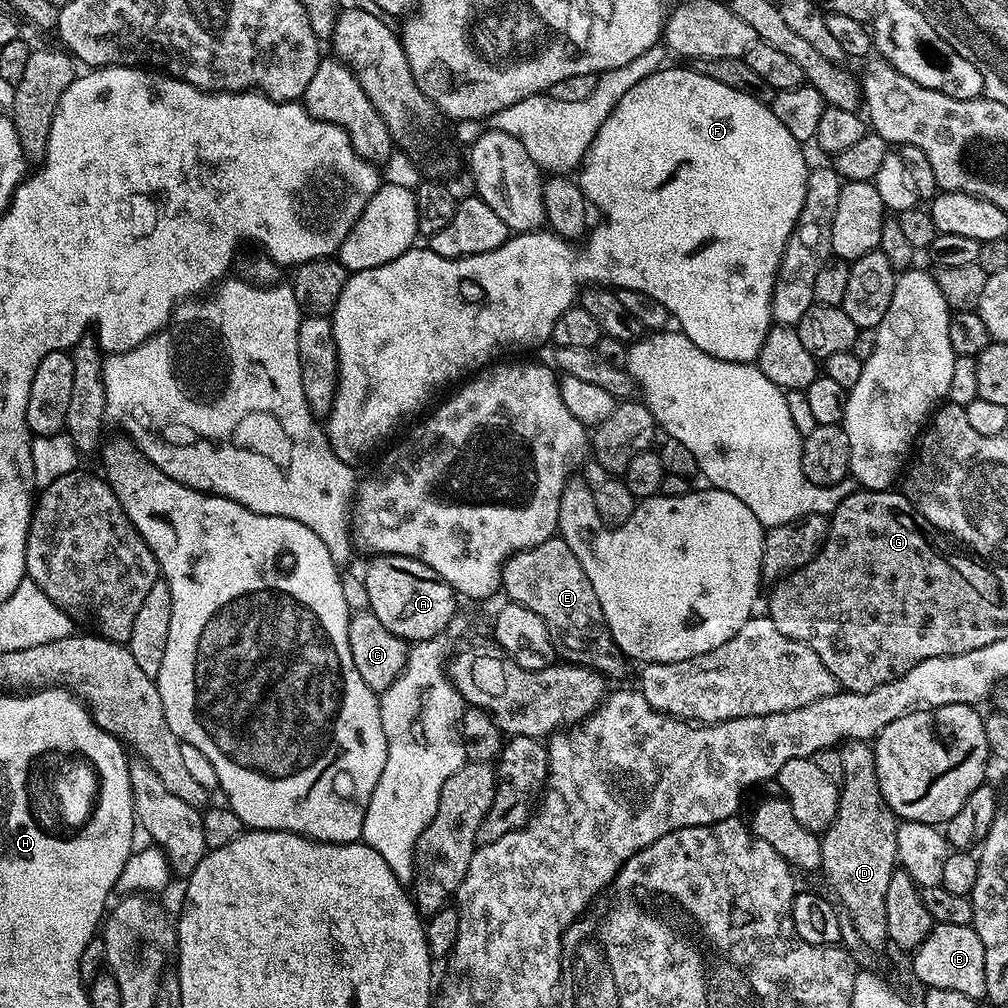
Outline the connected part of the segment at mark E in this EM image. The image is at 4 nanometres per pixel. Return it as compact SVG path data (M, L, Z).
M553 538L536 548L527 548L509 556L500 575L500 583L503 595L508 595L511 603L526 606L544 619L561 661L593 668L605 678L623 674L626 657L610 634L602 606L598 606L594 586L590 586L590 578L586 578L582 562L574 558L574 550L570 550L564 540Z

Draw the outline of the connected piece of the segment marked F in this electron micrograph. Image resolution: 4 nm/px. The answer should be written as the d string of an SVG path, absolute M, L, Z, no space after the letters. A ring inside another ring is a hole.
M665 66L650 74L650 78L642 78L638 86L633 86L622 97L622 102L614 106L610 118L602 122L602 130L598 130L592 147L584 156L584 163L578 169L578 183L588 204L597 213L604 209L604 204L612 204L612 280L607 287L650 294L650 298L655 298L657 302L662 302L662 306L666 306L669 317L675 323L676 320L680 323L677 324L679 331L690 338L694 346L698 346L698 350L706 350L706 354L723 358L726 362L750 364L759 361L764 333L774 326L771 307L776 276L780 273L780 263L786 244L790 242L790 234L800 221L810 163L804 157L805 149L802 144L782 126L769 105L758 102L758 98L750 98L750 94L742 94L742 90L733 90L730 86L722 86L722 82L714 82L714 78L697 72L695 67L684 67L688 68ZM759 300L764 308L755 308L752 305Z

